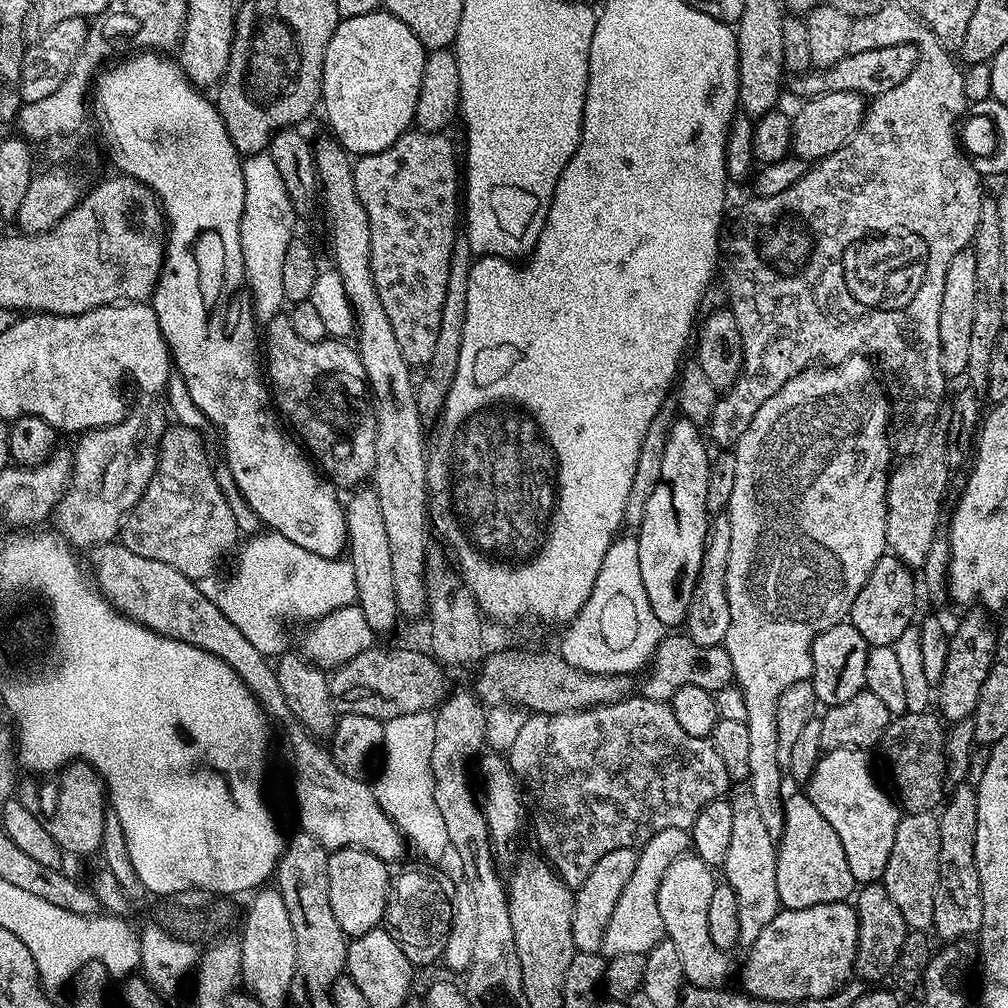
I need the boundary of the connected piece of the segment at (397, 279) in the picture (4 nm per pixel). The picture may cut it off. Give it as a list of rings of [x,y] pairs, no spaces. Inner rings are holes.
[[[409,130],[386,150],[359,157],[352,165],[354,190],[358,190],[358,202],[362,202],[366,218],[370,220],[370,266],[374,286],[409,366],[427,366],[434,354],[438,326],[442,326],[442,304],[446,302],[452,247],[458,235],[456,152],[446,137],[444,132]]]

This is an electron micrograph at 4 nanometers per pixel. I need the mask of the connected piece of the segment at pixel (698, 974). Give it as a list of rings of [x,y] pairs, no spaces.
[[[695,854],[679,856],[666,868],[659,882],[656,905],[662,917],[667,939],[674,942],[681,955],[685,979],[695,987],[723,985],[730,974],[729,956],[723,949],[713,944],[707,921],[711,895],[716,889],[717,879],[708,865]]]

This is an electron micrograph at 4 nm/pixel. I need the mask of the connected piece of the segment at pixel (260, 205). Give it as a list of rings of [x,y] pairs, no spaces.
[[[267,151],[248,154],[243,157],[246,202],[240,219],[242,258],[248,291],[252,297],[252,311],[260,322],[281,315],[286,301],[282,294],[282,258],[286,258],[286,246],[290,246],[294,235],[292,227],[298,223],[296,212],[282,186],[278,166]]]

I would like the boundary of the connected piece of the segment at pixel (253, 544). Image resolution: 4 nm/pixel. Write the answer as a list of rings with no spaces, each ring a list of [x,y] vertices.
[[[260,530],[244,542],[239,545],[240,557],[232,577],[214,592],[214,599],[218,610],[263,656],[272,658],[281,651],[280,643],[291,620],[320,622],[332,611],[356,604],[354,566],[346,558],[302,550],[290,538],[271,530]]]

